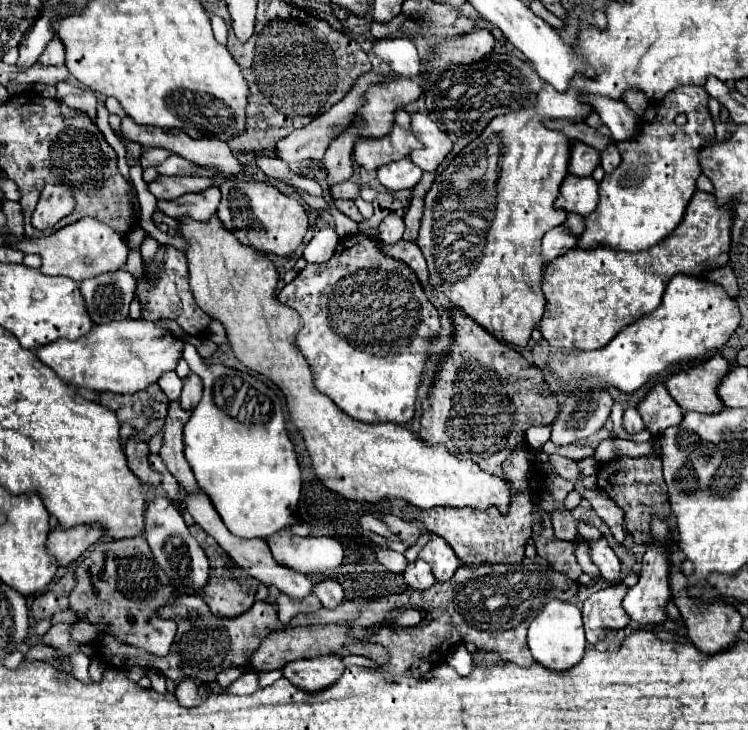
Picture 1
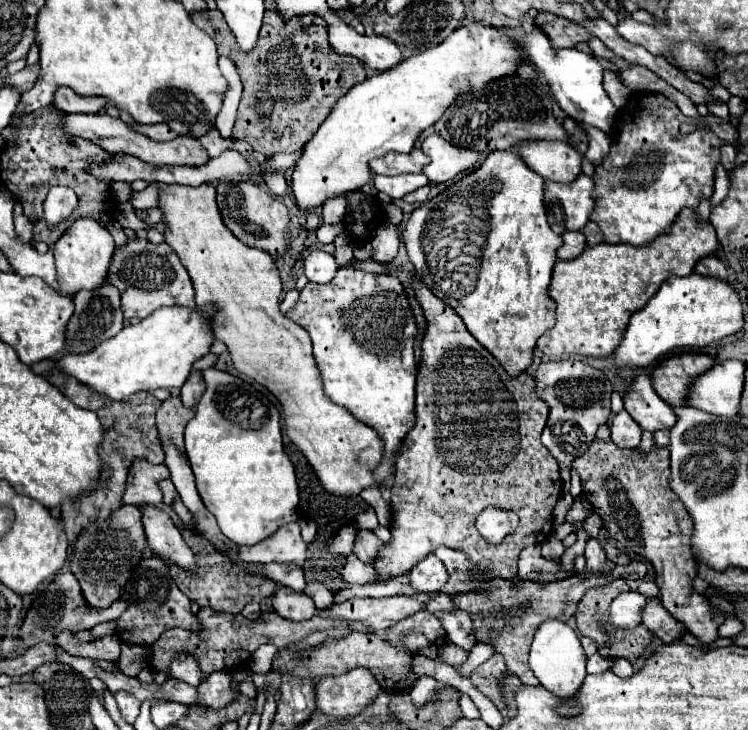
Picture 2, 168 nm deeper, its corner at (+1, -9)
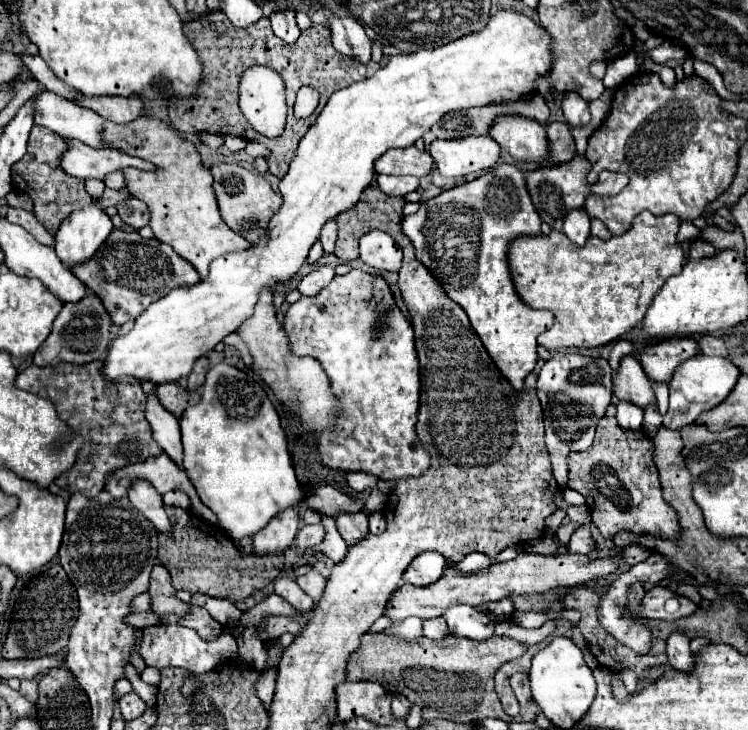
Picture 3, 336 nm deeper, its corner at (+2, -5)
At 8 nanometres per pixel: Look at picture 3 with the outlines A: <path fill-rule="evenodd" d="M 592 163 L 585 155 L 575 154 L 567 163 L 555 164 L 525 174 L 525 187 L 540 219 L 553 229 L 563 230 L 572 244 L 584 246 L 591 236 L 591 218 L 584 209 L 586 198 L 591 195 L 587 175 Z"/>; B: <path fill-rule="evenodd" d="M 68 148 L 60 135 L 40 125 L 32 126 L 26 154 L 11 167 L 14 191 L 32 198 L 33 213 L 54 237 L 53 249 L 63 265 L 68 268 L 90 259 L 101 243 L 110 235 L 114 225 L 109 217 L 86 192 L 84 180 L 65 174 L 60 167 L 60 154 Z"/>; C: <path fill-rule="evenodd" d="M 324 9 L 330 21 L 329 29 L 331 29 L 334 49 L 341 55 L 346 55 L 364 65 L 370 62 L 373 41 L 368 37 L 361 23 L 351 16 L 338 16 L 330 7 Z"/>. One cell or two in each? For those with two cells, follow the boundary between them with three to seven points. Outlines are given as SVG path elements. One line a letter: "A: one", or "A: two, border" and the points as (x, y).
A: two, border (583, 208), (577, 207), (567, 214), (562, 224), (563, 229)
B: two, border (93, 200), (90, 204), (73, 210), (52, 233)
C: one

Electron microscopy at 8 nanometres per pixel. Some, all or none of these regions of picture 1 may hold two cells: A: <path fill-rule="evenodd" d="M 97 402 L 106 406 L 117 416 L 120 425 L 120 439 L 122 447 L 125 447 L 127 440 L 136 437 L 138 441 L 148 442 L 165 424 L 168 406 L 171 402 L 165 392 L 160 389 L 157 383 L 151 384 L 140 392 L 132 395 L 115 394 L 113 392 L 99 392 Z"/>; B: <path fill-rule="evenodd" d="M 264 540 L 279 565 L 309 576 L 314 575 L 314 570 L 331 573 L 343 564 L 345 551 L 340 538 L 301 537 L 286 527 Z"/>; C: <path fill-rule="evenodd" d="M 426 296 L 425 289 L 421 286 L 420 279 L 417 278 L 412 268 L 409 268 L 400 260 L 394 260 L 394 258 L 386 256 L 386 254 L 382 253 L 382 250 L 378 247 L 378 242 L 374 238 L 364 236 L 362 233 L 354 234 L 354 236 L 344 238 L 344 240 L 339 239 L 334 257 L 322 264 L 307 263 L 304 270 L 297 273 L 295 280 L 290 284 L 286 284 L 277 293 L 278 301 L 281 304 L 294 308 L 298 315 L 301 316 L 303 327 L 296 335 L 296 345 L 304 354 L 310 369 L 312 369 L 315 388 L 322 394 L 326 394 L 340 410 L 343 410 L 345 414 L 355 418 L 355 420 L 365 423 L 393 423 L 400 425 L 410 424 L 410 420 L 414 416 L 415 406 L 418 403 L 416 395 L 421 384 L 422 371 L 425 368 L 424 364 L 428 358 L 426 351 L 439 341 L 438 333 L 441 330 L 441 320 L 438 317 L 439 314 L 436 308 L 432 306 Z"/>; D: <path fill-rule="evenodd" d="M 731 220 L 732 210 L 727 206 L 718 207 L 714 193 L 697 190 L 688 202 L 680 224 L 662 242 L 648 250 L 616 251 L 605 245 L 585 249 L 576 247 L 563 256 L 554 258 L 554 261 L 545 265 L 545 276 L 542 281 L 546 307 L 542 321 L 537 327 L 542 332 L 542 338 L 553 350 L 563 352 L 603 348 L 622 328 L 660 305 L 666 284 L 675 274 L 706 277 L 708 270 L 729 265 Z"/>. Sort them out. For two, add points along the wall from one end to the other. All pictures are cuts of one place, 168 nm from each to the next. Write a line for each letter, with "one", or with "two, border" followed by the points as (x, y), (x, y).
A: one
B: one
C: one
D: one

